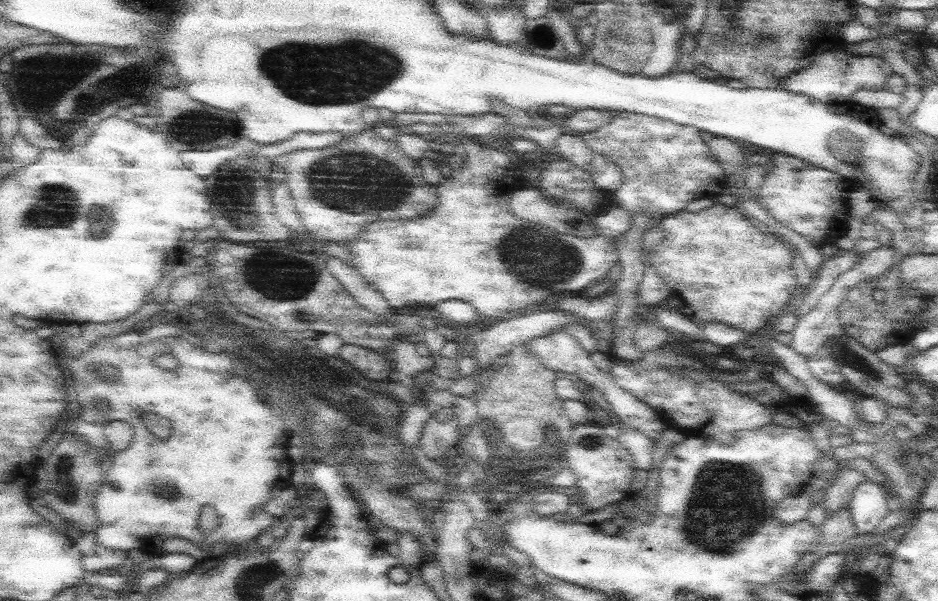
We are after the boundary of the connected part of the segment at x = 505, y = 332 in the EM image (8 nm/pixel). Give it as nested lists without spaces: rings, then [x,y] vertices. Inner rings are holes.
[[[555,306],[547,308],[545,312],[533,312],[533,314],[515,316],[515,318],[511,318],[511,320],[497,322],[497,324],[489,326],[487,330],[473,334],[473,336],[471,336],[471,342],[475,344],[475,352],[473,352],[471,356],[477,358],[479,370],[483,370],[483,368],[487,368],[495,358],[499,358],[499,356],[503,356],[503,354],[509,354],[515,346],[519,346],[519,344],[523,344],[523,342],[529,342],[529,340],[535,340],[535,338],[549,336],[549,334],[559,332],[559,330],[563,330],[563,328],[567,328],[567,326],[583,326],[583,328],[587,328],[587,330],[595,336],[599,330],[593,330],[593,328],[589,326],[589,322],[591,322],[591,320],[587,320],[585,316],[579,316],[579,314],[571,312],[571,310],[561,310],[561,308],[555,308]]]

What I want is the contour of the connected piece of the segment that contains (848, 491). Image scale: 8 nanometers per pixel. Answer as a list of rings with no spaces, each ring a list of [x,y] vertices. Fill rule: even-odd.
[[[843,466],[837,480],[829,486],[829,490],[823,492],[823,500],[825,500],[825,510],[827,510],[827,518],[831,514],[835,514],[837,510],[845,508],[847,504],[851,504],[853,498],[853,490],[861,484],[861,482],[869,482],[865,474],[861,474],[859,470],[855,470],[853,466]]]

